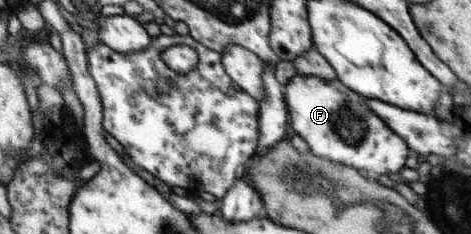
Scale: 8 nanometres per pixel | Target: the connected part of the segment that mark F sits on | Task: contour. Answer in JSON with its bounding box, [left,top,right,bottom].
[283,73,408,178]

